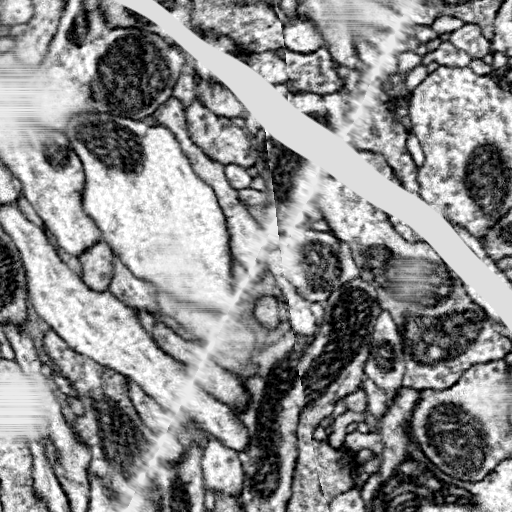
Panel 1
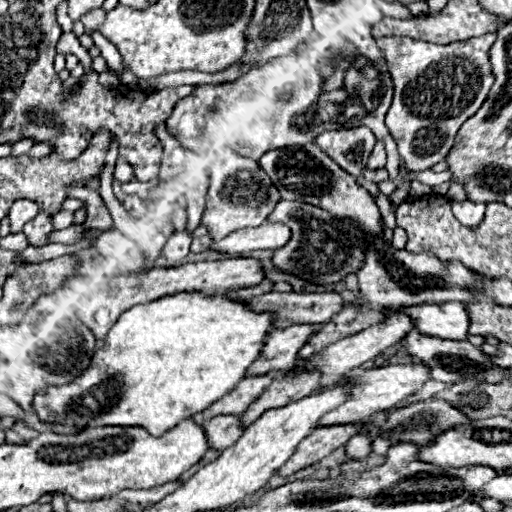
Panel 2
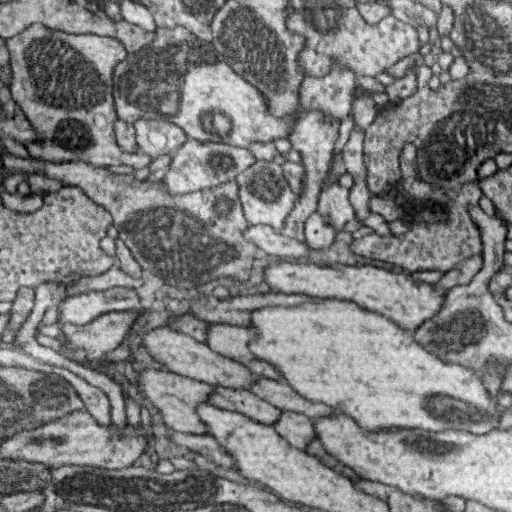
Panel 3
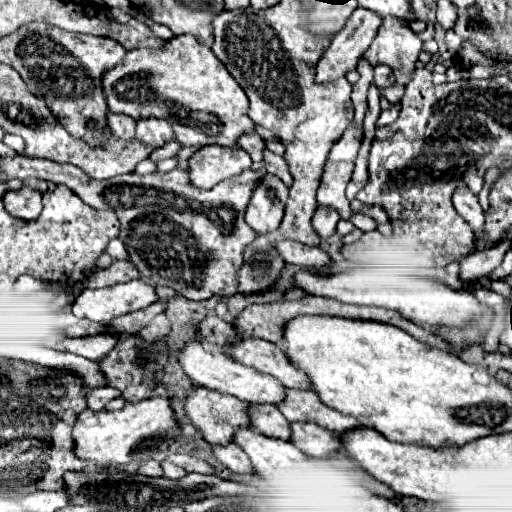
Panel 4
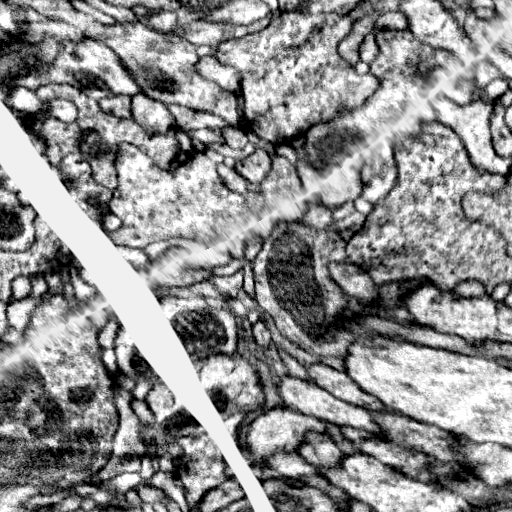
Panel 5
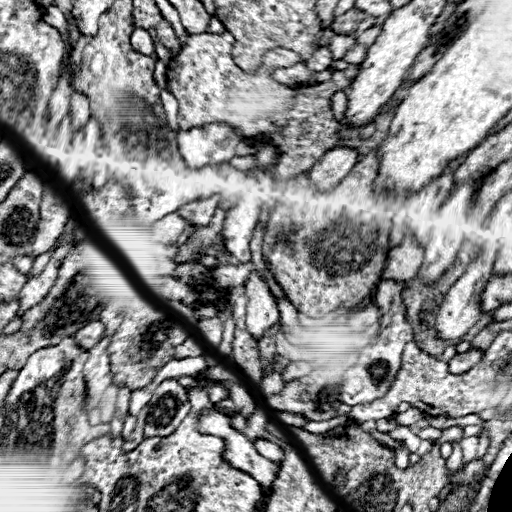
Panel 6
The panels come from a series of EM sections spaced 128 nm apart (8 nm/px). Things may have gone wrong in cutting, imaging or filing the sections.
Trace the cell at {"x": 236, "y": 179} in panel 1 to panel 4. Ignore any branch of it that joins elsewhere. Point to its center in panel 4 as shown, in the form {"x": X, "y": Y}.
{"x": 325, "y": 222}

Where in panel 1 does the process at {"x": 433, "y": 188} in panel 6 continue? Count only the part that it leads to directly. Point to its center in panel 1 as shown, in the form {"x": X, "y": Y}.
{"x": 203, "y": 324}

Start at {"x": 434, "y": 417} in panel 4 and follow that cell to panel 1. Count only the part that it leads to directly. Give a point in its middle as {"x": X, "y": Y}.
{"x": 145, "y": 200}

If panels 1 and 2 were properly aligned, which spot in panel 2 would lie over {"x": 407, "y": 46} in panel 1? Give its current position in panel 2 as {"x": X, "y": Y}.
{"x": 78, "y": 67}

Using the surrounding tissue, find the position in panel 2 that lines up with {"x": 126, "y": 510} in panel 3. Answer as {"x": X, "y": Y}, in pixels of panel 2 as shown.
{"x": 380, "y": 511}

